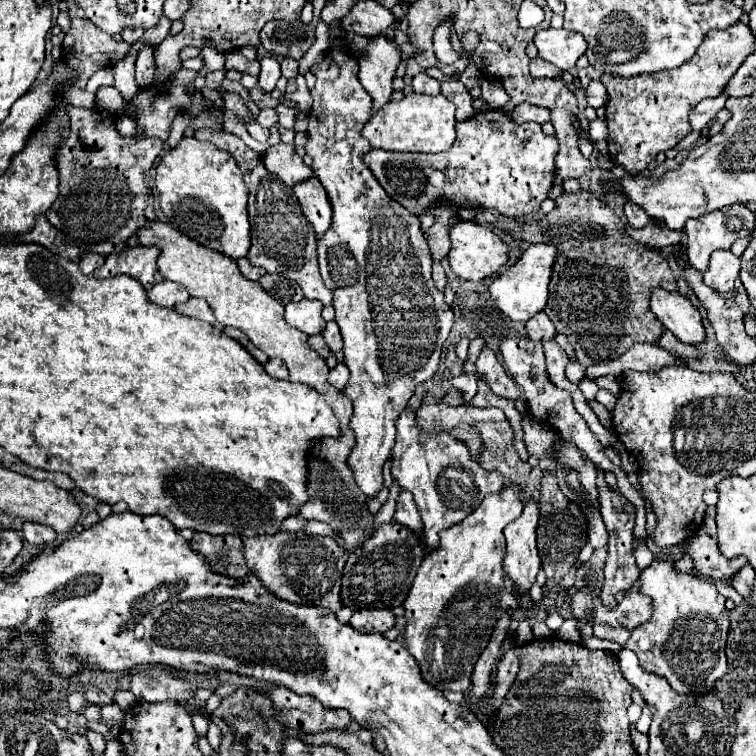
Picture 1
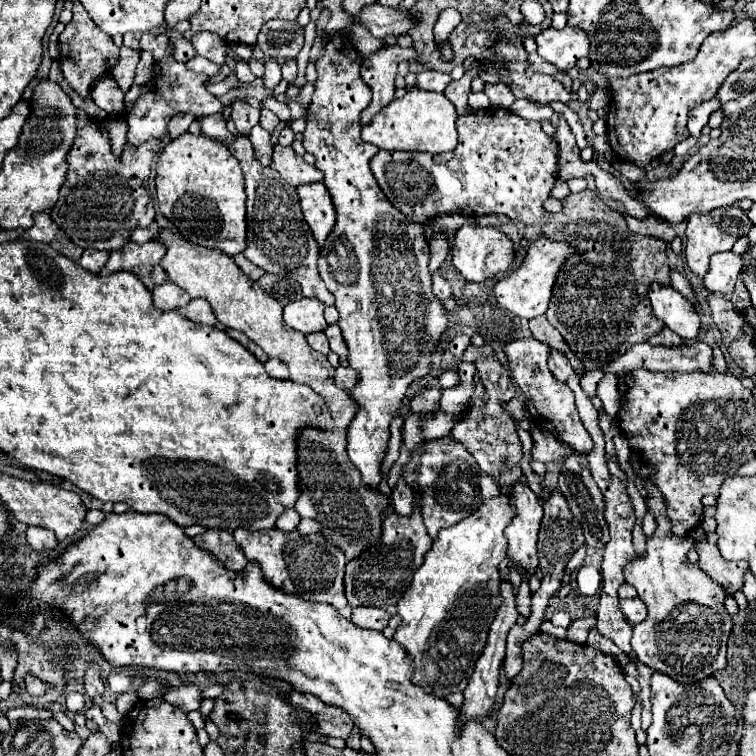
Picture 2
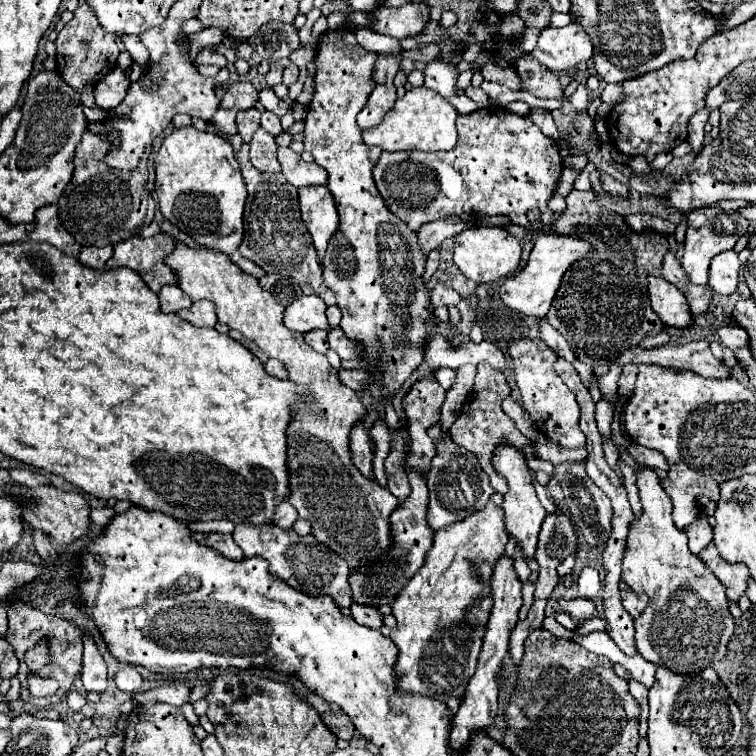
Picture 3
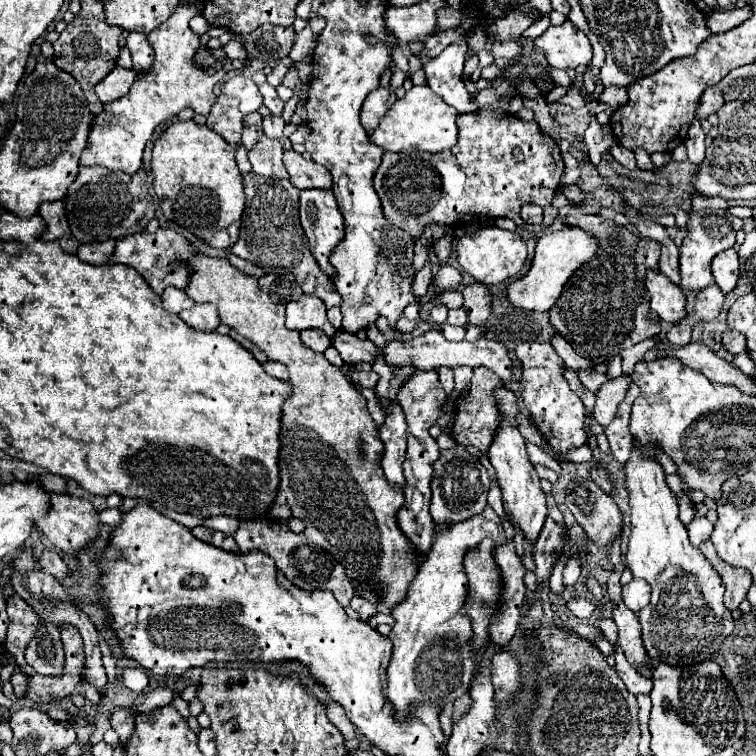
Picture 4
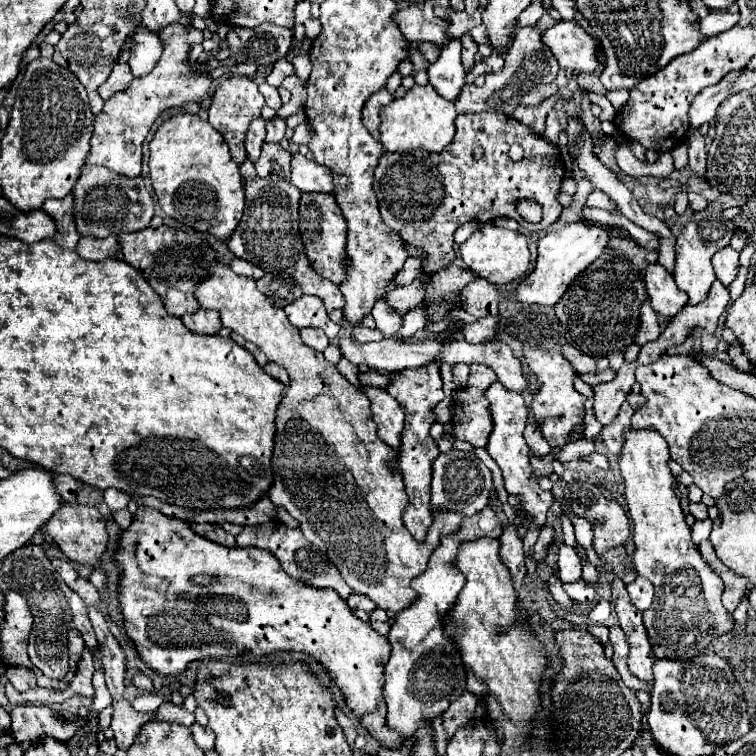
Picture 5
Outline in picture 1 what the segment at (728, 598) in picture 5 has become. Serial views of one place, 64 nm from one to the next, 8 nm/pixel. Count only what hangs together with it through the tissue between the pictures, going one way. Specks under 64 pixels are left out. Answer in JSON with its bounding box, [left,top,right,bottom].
[686,532,748,582]

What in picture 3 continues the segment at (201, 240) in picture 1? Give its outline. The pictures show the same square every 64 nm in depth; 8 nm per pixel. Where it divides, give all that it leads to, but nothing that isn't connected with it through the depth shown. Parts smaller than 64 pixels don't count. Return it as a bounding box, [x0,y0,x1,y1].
[156,126,246,254]

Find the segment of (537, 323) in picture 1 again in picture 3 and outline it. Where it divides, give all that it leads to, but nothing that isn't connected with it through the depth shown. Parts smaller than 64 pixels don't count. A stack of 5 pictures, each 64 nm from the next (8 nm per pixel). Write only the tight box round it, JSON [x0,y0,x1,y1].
[538,318,576,362]

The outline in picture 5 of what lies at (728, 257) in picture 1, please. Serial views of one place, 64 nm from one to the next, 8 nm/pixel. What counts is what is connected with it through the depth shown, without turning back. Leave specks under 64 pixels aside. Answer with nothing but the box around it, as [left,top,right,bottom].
[712,246,738,288]

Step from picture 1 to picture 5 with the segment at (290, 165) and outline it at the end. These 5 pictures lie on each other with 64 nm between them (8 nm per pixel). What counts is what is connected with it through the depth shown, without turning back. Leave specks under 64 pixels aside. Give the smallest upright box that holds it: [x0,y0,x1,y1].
[290,154,334,192]

